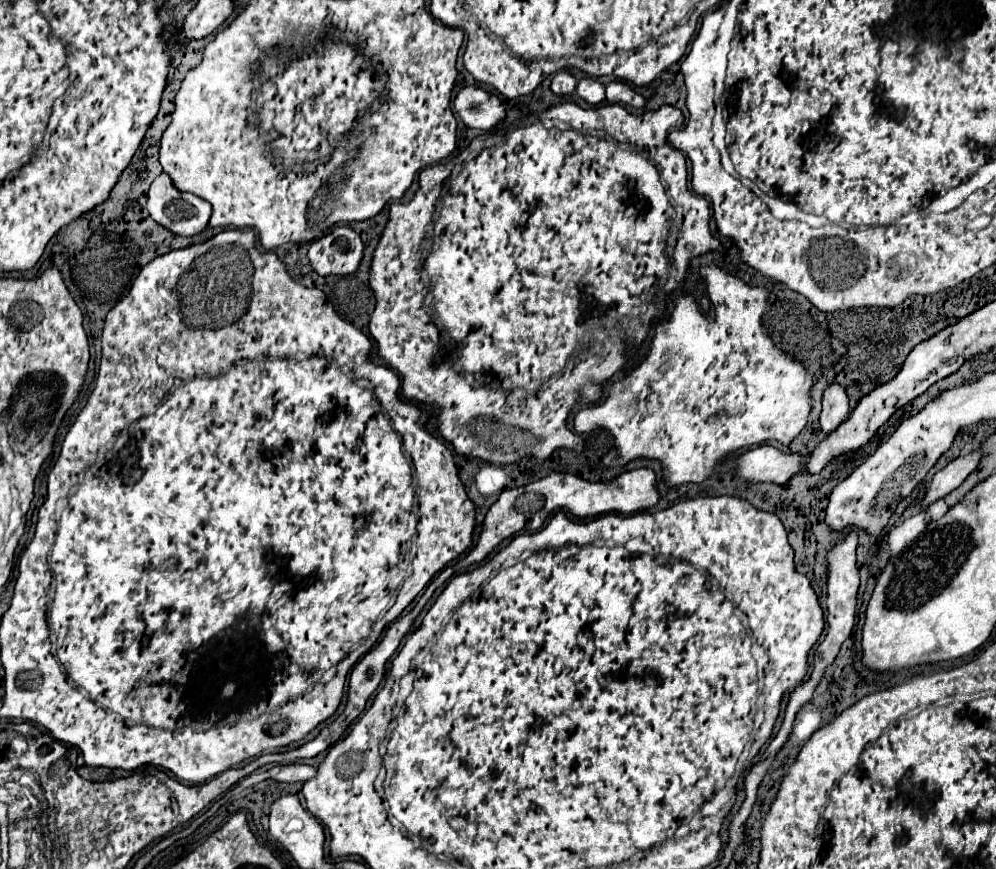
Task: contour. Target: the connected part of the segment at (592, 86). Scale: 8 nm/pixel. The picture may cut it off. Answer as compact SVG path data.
M590 76L578 80L576 94L578 94L582 100L586 100L588 104L592 104L592 106L604 102L604 98L606 98L606 96L604 96L604 86L602 86L598 80L590 80Z

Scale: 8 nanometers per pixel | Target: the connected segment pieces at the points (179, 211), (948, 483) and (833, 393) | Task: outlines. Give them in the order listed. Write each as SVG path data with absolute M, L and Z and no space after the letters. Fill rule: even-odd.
M162 172L150 186L148 212L170 232L194 236L206 228L210 204L190 192L176 192L174 182L166 176L166 172Z
M972 450L966 456L958 456L956 460L952 460L950 464L946 464L942 470L938 470L934 474L934 478L930 480L930 484L924 490L924 496L920 498L920 506L926 508L930 502L944 498L946 494L950 494L954 488L958 488L964 478L978 466L980 462L980 450Z
M832 382L822 392L822 412L820 412L820 426L824 434L830 434L842 420L846 420L850 412L846 388L838 382Z

